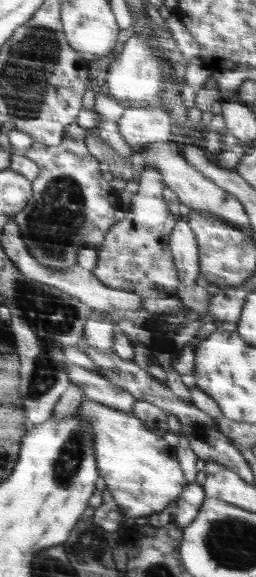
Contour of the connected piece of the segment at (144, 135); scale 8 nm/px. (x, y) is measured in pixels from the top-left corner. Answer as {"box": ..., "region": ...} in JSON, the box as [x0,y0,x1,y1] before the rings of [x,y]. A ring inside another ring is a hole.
{"box":[117,105,172,153],"region":[[[153,105],[127,108],[117,125],[133,153],[147,150],[153,143],[172,139],[171,117],[165,110]]]}

